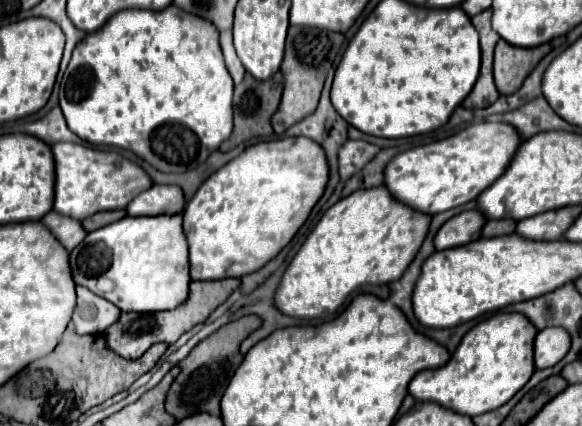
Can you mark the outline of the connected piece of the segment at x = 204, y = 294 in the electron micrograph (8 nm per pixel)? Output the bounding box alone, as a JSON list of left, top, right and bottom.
[104,278,240,360]

